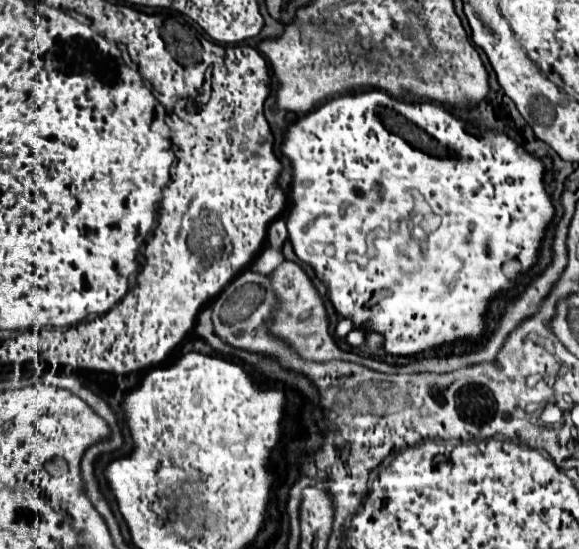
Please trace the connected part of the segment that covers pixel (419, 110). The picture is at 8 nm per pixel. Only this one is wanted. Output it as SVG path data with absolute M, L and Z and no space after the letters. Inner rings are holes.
M371 90L355 96L341 96L325 102L317 110L313 110L309 116L303 116L297 120L287 132L281 152L293 162L293 186L291 186L291 200L293 208L287 216L287 230L289 240L295 248L295 254L301 262L307 262L315 268L321 282L329 286L329 300L333 302L337 314L349 316L355 322L355 328L365 326L365 332L377 330L385 336L385 352L409 356L423 352L433 346L451 344L453 340L479 340L485 328L483 314L489 306L489 300L501 292L511 288L511 278L507 276L503 264L509 260L517 260L523 270L527 270L537 260L537 252L541 246L541 238L545 232L545 226L553 218L553 204L551 196L547 194L543 186L543 164L527 154L515 140L501 132L485 132L475 134L469 128L471 124L451 116L443 106L431 104L431 102L403 102L393 98L387 92ZM413 190L419 192L423 206L419 210L413 208Z

